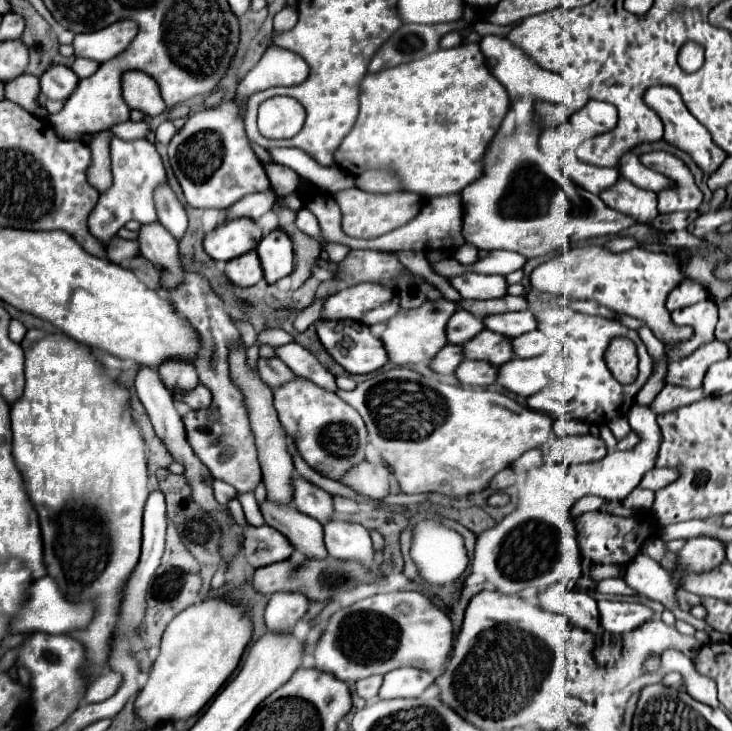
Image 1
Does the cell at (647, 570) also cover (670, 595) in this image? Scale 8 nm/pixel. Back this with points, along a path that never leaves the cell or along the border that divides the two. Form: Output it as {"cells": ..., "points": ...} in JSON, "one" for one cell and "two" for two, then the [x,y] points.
{"cells":"one","points":[[660,582]]}

